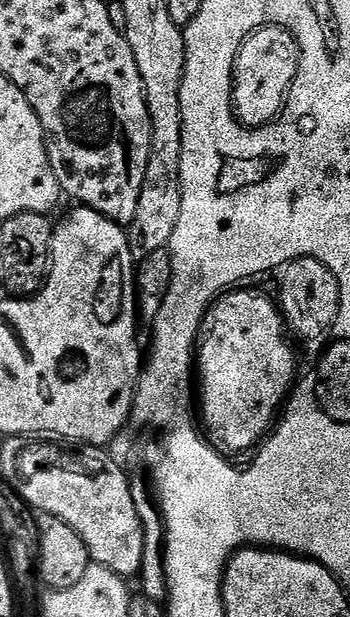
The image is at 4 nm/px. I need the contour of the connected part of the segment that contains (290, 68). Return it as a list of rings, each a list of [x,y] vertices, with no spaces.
[[[261,28],[252,39],[247,40],[235,56],[235,75],[231,89],[231,103],[235,109],[236,117],[245,128],[264,128],[272,120],[279,119],[283,105],[287,102],[287,95],[291,93],[293,82],[297,78],[299,57],[301,53],[297,42],[285,28]]]

